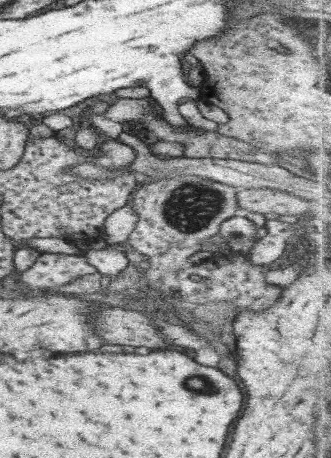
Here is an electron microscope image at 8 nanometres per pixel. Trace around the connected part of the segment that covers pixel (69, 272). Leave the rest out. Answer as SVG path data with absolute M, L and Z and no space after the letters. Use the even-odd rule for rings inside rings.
M40 253L29 269L19 272L16 284L21 292L46 294L54 292L59 285L68 285L73 279L94 273L97 273L95 267L85 263L83 256Z

